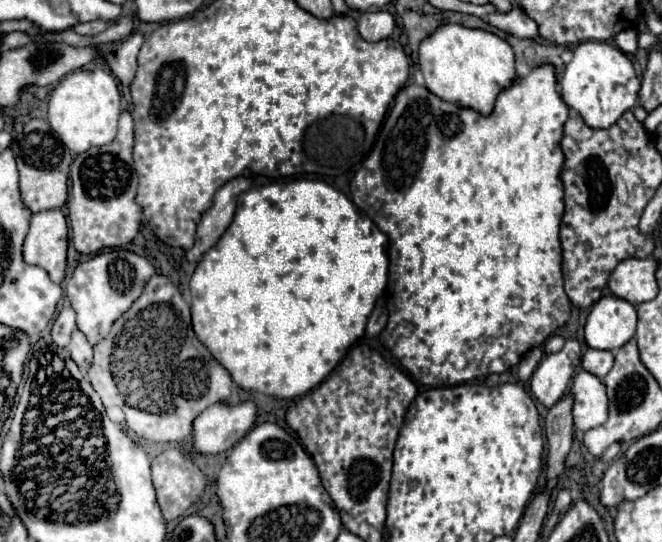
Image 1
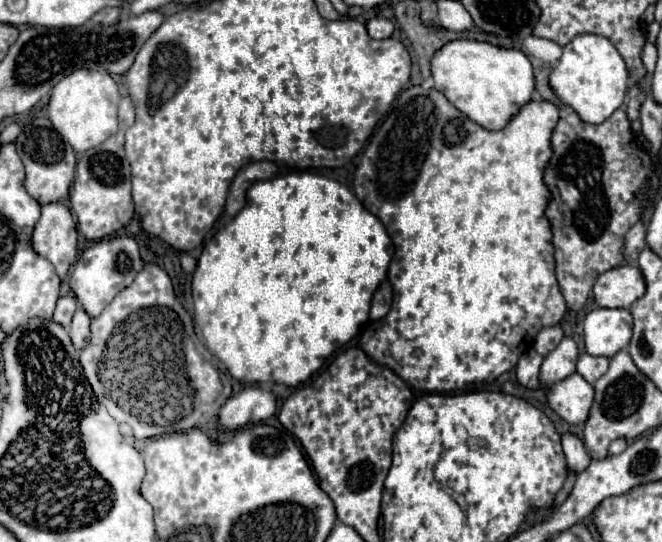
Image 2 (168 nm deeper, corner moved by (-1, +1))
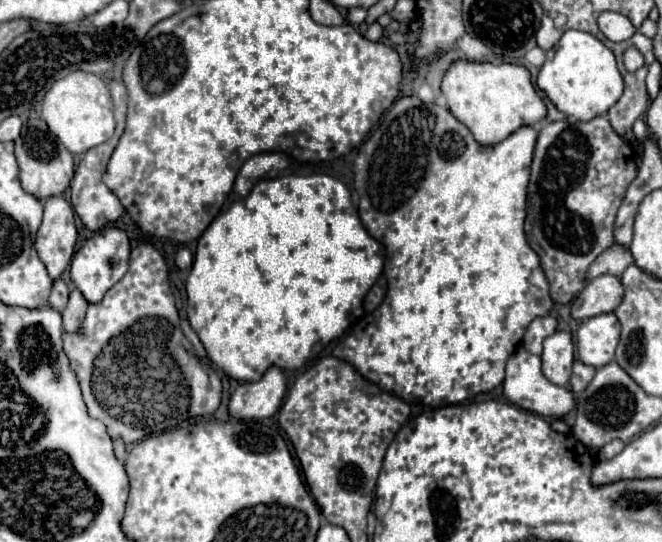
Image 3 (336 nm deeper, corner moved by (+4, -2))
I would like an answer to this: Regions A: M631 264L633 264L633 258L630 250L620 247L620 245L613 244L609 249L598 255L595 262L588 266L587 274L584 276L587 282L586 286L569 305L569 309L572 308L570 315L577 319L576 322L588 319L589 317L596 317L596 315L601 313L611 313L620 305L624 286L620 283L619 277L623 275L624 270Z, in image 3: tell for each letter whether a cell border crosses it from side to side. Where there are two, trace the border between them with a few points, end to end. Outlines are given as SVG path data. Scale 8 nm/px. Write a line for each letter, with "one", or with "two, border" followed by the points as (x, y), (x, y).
A: two, border (618, 277), (613, 274), (604, 273), (587, 282)

